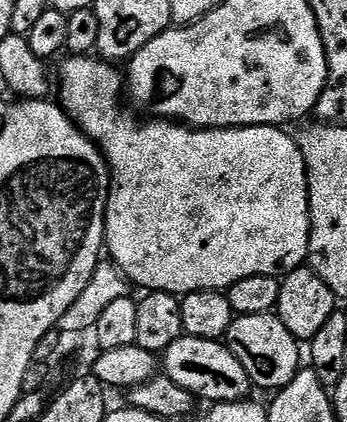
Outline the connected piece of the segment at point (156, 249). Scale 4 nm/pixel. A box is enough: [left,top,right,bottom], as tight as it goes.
[58,56,312,296]

